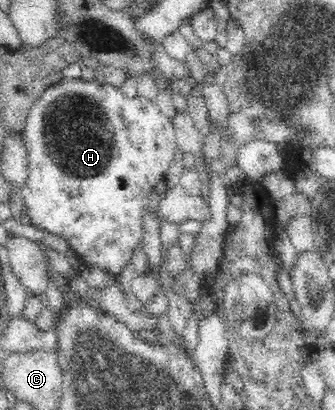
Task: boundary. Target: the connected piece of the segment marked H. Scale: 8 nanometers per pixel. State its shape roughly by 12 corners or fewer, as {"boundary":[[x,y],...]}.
{"boundary":[[63,78],[28,112],[31,223],[119,274],[173,121]]}

